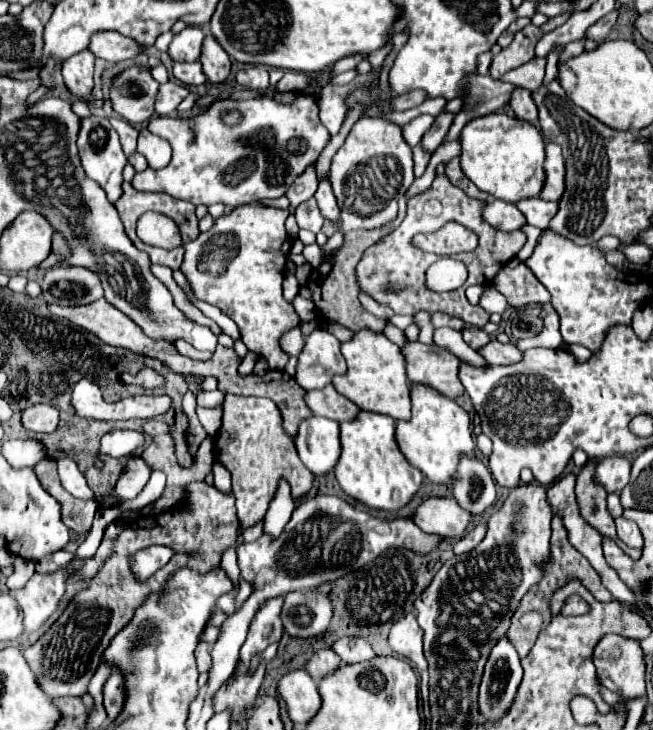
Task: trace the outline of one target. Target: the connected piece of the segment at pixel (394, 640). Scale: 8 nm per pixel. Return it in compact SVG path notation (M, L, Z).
M414 612L398 618L392 624L388 644L392 646L392 650L398 656L404 656L414 664L414 668L420 676L422 700L426 704L428 702L428 662L426 662L424 650L422 650L422 628L418 626Z

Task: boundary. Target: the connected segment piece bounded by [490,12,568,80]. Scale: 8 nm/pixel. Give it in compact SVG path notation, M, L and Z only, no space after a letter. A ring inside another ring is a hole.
M562 12L562 14L554 16L554 18L550 18L544 26L528 24L526 28L518 30L518 32L514 34L512 44L506 46L506 48L502 48L500 54L494 56L492 66L490 66L490 76L498 80L498 78L504 76L508 70L518 68L518 66L530 62L530 60L534 58L534 46L536 46L536 42L540 40L540 36L546 34L546 32L550 32L550 30L554 30L556 26L562 26L566 20L568 20L568 12Z

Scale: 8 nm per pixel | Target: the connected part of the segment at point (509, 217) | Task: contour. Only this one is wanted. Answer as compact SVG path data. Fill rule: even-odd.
M492 198L492 200L486 202L486 206L482 208L482 218L490 226L494 226L498 230L504 230L504 232L518 230L526 222L526 218L522 216L522 212L514 204L498 202L496 198Z

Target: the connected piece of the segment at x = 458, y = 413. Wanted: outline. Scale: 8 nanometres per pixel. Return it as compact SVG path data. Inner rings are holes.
M410 384L412 418L396 422L396 442L406 460L422 470L422 474L436 482L446 484L452 480L458 464L458 454L474 454L474 440L470 432L468 412L454 400L430 390L428 386Z

